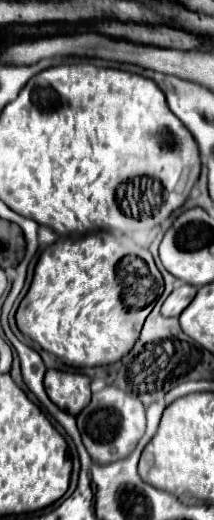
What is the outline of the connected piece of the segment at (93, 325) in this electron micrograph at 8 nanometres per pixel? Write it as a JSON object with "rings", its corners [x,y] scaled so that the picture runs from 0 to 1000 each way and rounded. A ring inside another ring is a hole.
{"rings":[[[514,446],[421,450],[393,454],[393,462],[336,462],[336,458],[262,462],[187,488],[150,550],[75,600],[75,623],[93,638],[150,650],[159,658],[178,658],[215,677],[271,685],[318,704],[393,708],[393,704],[486,704],[551,696],[551,688],[598,681],[626,658],[645,654],[664,623],[701,604],[692,585],[738,573],[738,546],[710,535],[682,504],[645,492],[589,492],[589,496],[579,492],[589,492],[589,465],[570,465],[570,454],[533,454]],[[542,508],[551,508],[551,538],[570,538],[570,577],[561,577],[561,546],[542,538]]]}

